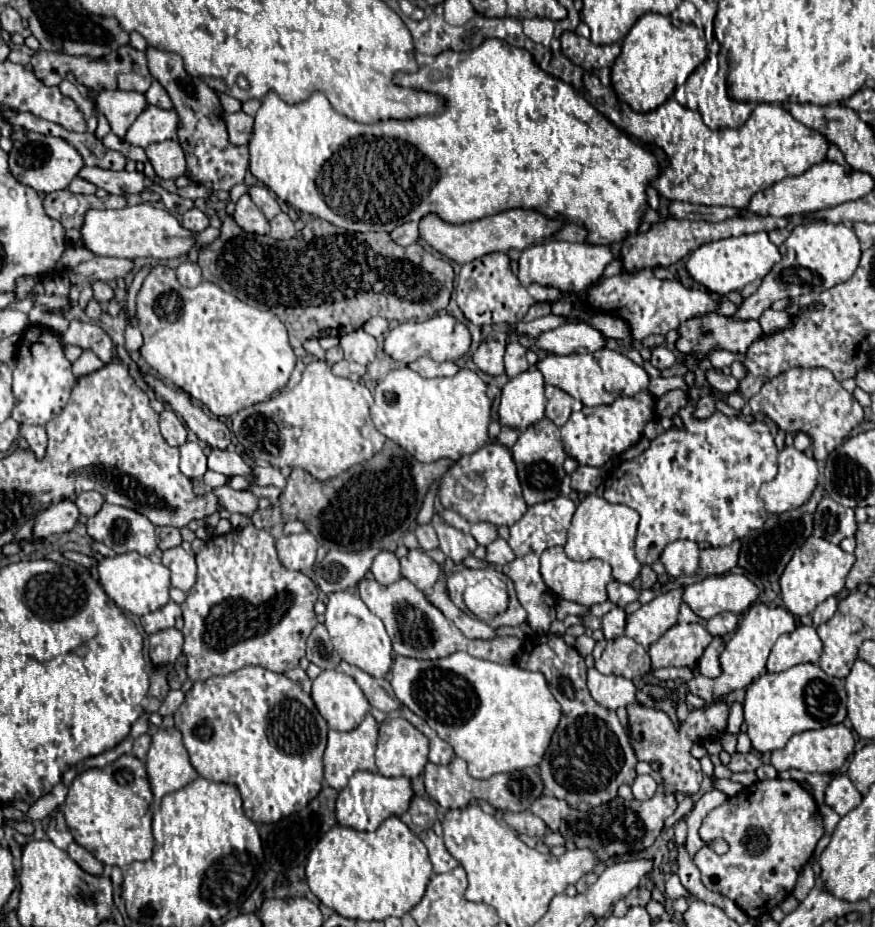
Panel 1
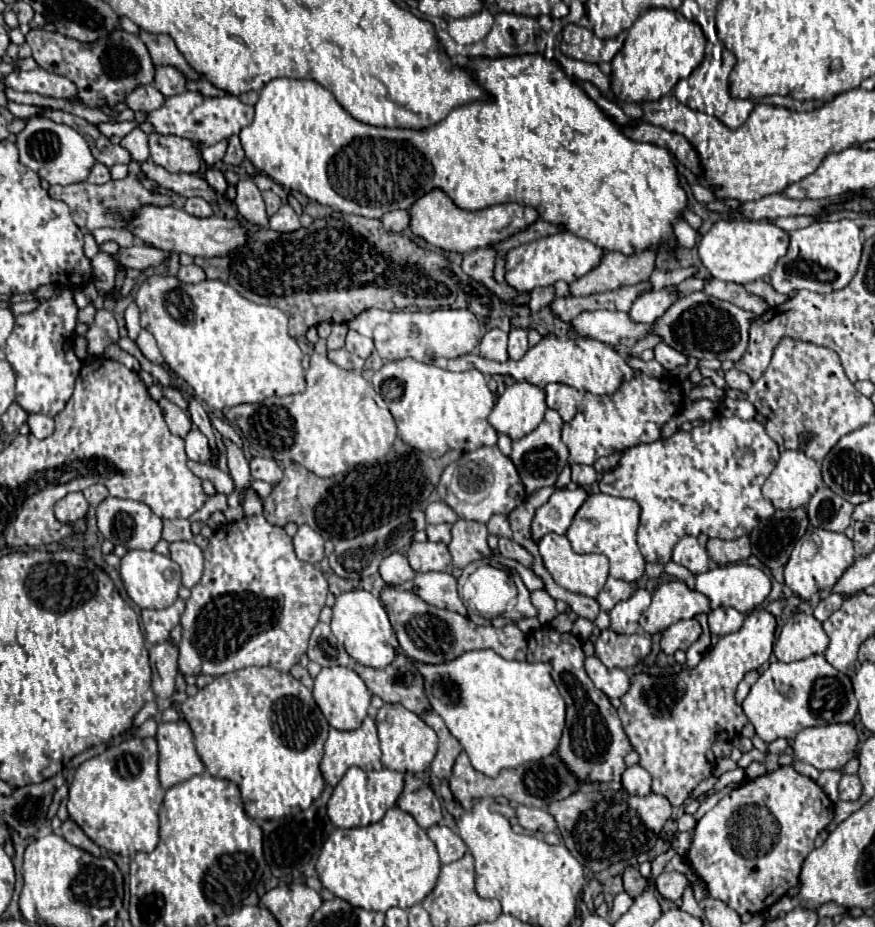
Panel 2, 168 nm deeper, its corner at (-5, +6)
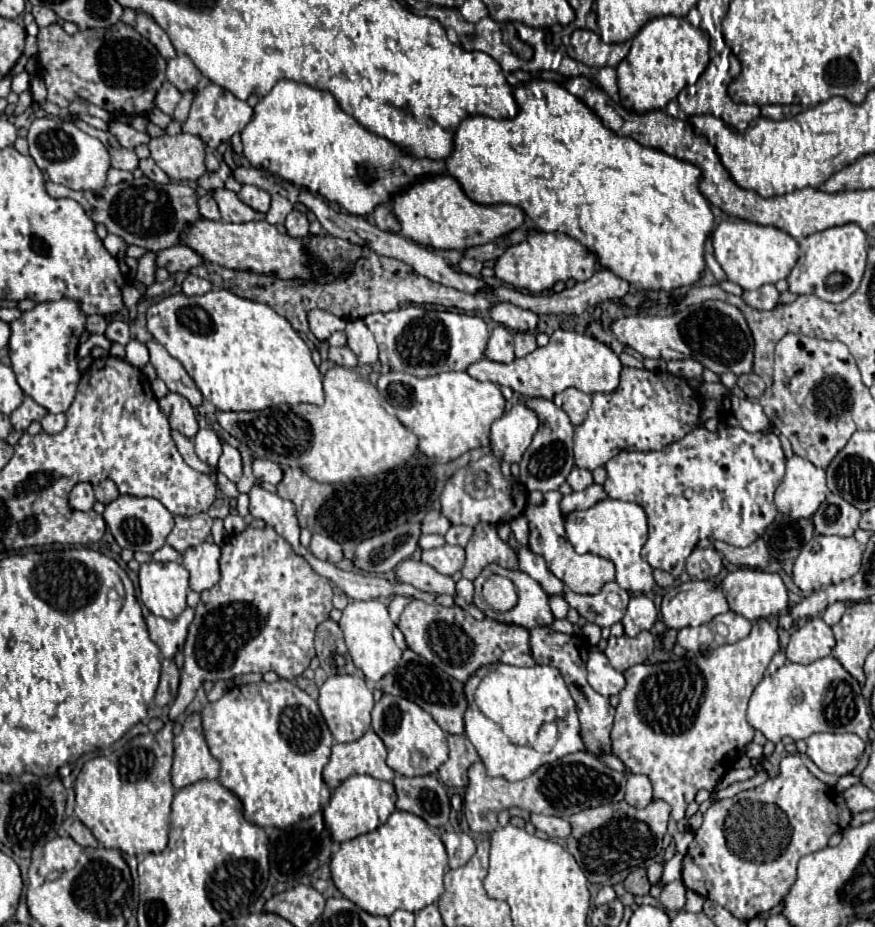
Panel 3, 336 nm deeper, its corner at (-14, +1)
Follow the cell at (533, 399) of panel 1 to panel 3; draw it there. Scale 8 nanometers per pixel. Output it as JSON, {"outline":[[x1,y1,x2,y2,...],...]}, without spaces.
{"outline":[[521,399,491,425,491,451,507,463,519,463,537,429,537,413]]}

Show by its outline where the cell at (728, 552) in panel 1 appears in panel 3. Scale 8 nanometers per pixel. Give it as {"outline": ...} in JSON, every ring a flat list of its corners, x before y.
{"outline":[[763,539,755,541,753,545,741,549,741,547,733,547,733,545,727,545,723,541,715,541,715,549,733,565,737,567,759,567,759,569,765,569,767,563,769,563,769,553,767,553,767,547,763,543]]}

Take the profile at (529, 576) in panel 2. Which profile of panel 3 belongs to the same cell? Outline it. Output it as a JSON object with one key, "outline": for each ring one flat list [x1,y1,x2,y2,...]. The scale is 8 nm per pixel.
{"outline":[[613,581,607,583,597,595,579,595,571,589,565,589,563,599,569,603,569,607,577,609,579,615,583,615,589,623,595,623,603,628,621,622,629,601,629,593]]}

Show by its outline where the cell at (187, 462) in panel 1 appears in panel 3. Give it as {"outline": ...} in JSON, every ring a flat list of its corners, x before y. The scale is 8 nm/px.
{"outline":[[199,429,199,433,193,439,195,453,201,461,205,461,211,467,217,467,219,455,221,455,221,441,211,429]]}

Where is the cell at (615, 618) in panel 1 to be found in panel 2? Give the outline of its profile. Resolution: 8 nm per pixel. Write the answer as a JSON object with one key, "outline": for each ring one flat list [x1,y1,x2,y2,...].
{"outline":[[638,588,628,600,620,600,612,610,610,610,610,620,612,620,612,630,624,636,630,636,640,630,638,620,640,614,650,606,650,594,646,588]]}

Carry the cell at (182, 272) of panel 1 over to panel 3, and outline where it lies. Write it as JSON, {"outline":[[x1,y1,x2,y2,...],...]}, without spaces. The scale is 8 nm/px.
{"outline":[[187,275,183,281,183,293,185,295,203,295,211,289,213,289,213,285,207,279,201,279,197,275]]}

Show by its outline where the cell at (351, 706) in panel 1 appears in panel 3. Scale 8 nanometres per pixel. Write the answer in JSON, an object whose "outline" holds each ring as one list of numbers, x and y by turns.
{"outline":[[333,675,319,689,319,709,325,722,338,743,357,741,367,729,371,729,371,711,373,711,373,691,367,687,363,677,355,675]]}

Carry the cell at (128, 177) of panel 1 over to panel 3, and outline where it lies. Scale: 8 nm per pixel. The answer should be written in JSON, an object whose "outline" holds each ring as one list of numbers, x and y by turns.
{"outline":[[221,187,211,191,211,197,217,201,219,211,221,211,221,219,227,223,245,223,245,221,257,221,263,219,263,213,255,213,251,207,247,207,237,193]]}

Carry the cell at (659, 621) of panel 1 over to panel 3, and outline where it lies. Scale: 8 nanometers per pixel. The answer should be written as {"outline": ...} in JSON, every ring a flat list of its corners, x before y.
{"outline":[[687,581,671,587,661,603,663,625,667,629,699,627,727,611,729,607,721,587,713,581]]}

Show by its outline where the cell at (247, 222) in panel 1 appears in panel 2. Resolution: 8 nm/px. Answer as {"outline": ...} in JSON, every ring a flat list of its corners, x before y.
{"outline":[[242,178,236,184,236,198,234,204,240,212,240,216,244,220,248,220,250,224,256,226,268,226,268,218,266,218,266,210,264,210,264,200,262,200,262,192,258,190,258,186,248,180]]}

